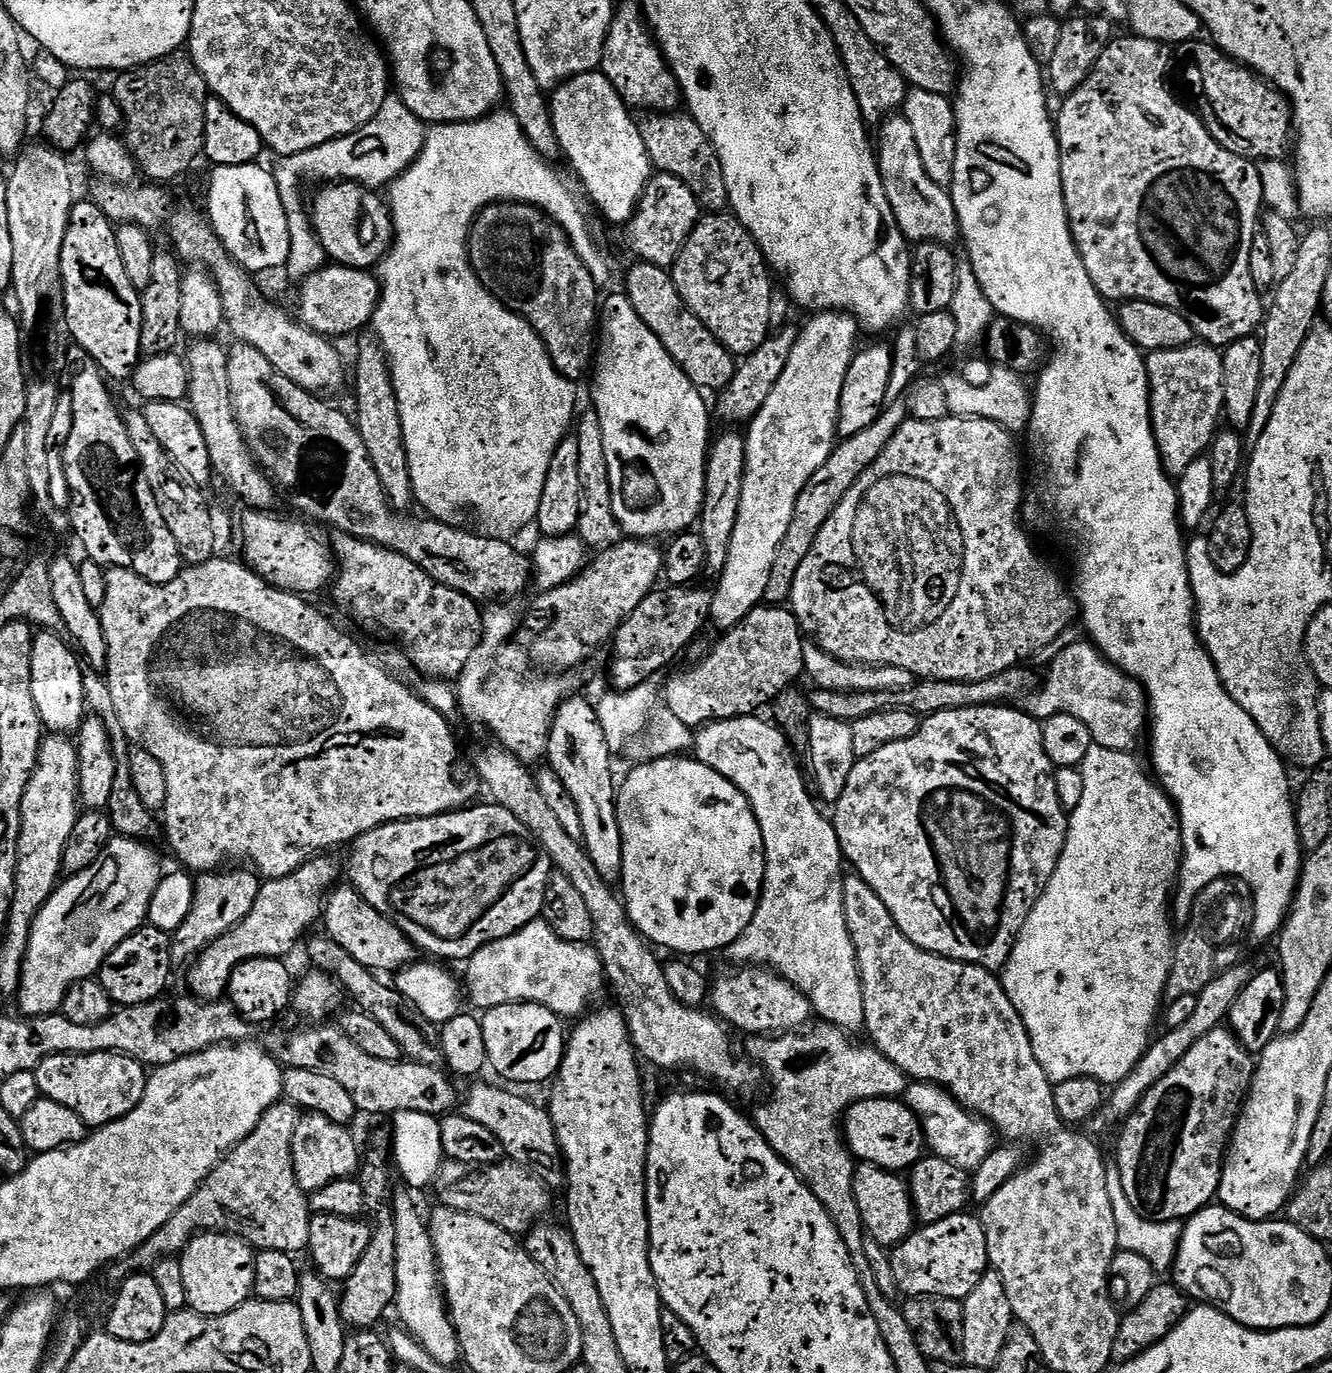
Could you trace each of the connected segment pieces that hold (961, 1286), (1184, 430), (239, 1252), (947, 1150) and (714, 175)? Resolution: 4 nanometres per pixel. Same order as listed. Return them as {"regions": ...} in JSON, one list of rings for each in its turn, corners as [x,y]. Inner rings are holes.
{"regions":[[[[961,1214],[925,1224],[891,1249],[894,1278],[905,1297],[937,1296],[963,1301],[989,1271],[984,1226],[975,1215]]],[[[1193,342],[1178,350],[1149,352],[1146,363],[1156,445],[1164,459],[1164,471],[1173,478],[1179,478],[1188,466],[1211,449],[1221,427],[1224,416],[1224,357],[1219,348]]],[[[201,1232],[187,1244],[178,1257],[182,1266],[182,1279],[186,1285],[188,1308],[203,1316],[221,1316],[248,1303],[254,1296],[256,1254],[257,1249],[240,1236],[233,1236],[230,1232]]],[[[917,1080],[909,1085],[902,1093],[902,1099],[905,1106],[914,1110],[920,1120],[931,1155],[941,1156],[969,1170],[982,1166],[982,1162],[986,1162],[986,1158],[998,1144],[998,1133],[992,1123],[969,1112],[948,1093],[947,1088],[928,1084],[925,1080]]],[[[683,111],[661,112],[659,114],[645,115],[645,120],[639,121],[642,142],[646,142],[646,154],[650,158],[653,169],[656,172],[665,172],[674,174],[674,178],[682,178],[686,186],[690,186],[690,194],[700,203],[701,209],[708,214],[720,214],[729,207],[728,191],[726,190],[726,174],[722,174],[722,162],[718,158],[716,148],[712,145],[712,140],[708,137],[707,132],[694,122],[691,116]]]]}

